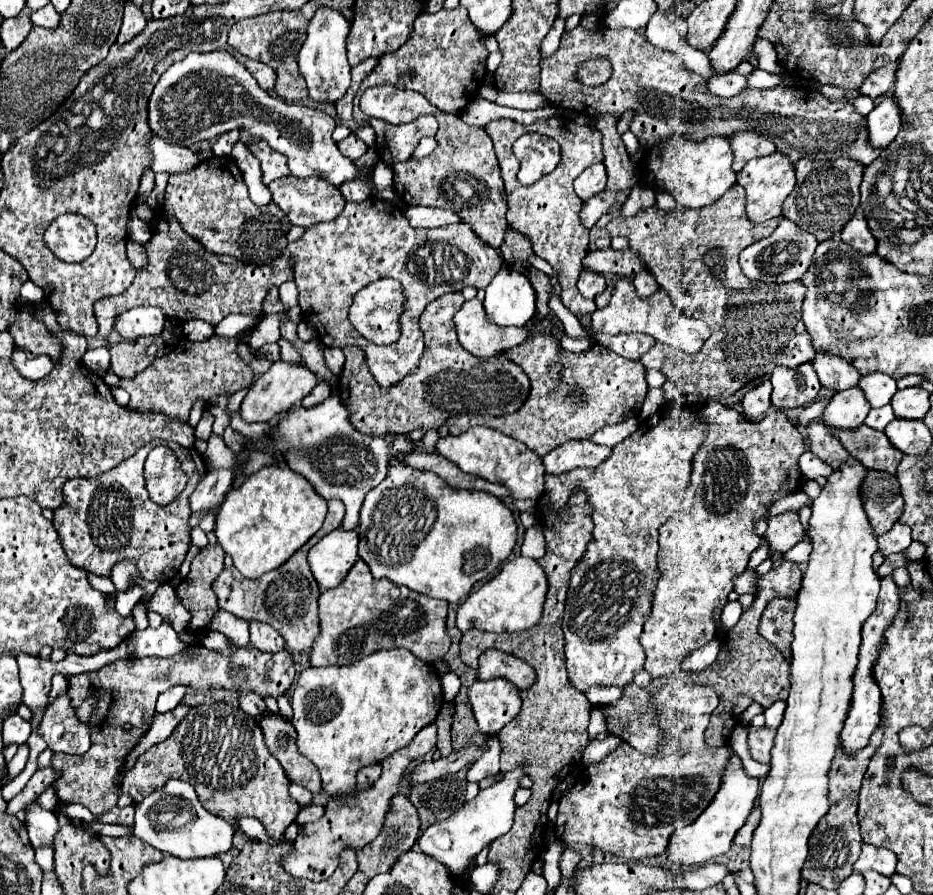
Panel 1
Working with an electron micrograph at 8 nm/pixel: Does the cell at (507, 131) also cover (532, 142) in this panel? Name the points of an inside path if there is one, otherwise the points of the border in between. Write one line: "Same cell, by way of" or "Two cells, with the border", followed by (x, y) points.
Two cells, with the border (536, 182), (542, 176), (548, 175), (556, 169), (558, 162), (561, 160), (559, 144), (553, 138), (538, 133), (528, 133), (518, 138), (513, 145)

